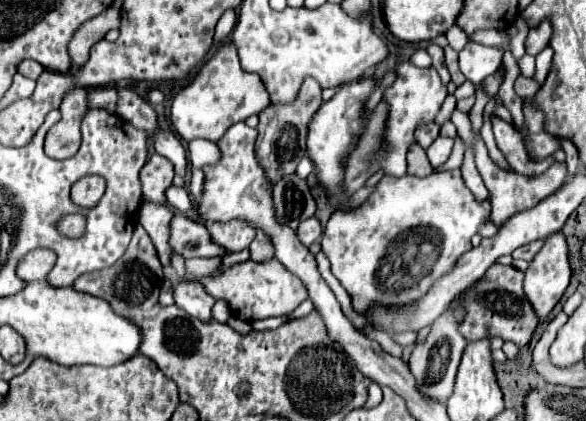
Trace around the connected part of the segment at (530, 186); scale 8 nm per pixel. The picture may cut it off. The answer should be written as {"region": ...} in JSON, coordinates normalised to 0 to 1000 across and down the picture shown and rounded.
{"region":[[[776,259],[773,273],[770,273],[770,287],[773,287],[773,297],[780,302],[780,321],[783,321],[783,325],[794,335],[794,344],[800,344],[800,349],[807,354],[807,363],[811,363],[811,392],[814,392],[814,401],[817,401],[817,411],[821,411],[821,420],[824,420],[824,430],[828,430],[828,439],[831,439],[831,449],[834,449],[834,458],[838,458],[838,530],[841,530],[841,534],[855,539],[855,534],[858,534],[865,520],[872,520],[875,511],[913,492],[923,473],[944,463],[944,458],[968,430],[968,392],[964,392],[964,387],[951,387],[951,382],[947,382],[930,411],[910,416],[910,420],[889,416],[889,411],[882,411],[879,401],[858,401],[858,397],[852,397],[852,392],[831,368],[828,340],[824,340],[824,335],[817,330],[817,321],[807,311],[804,287],[800,287],[800,273],[794,273],[794,268],[787,268],[783,259]]]}

